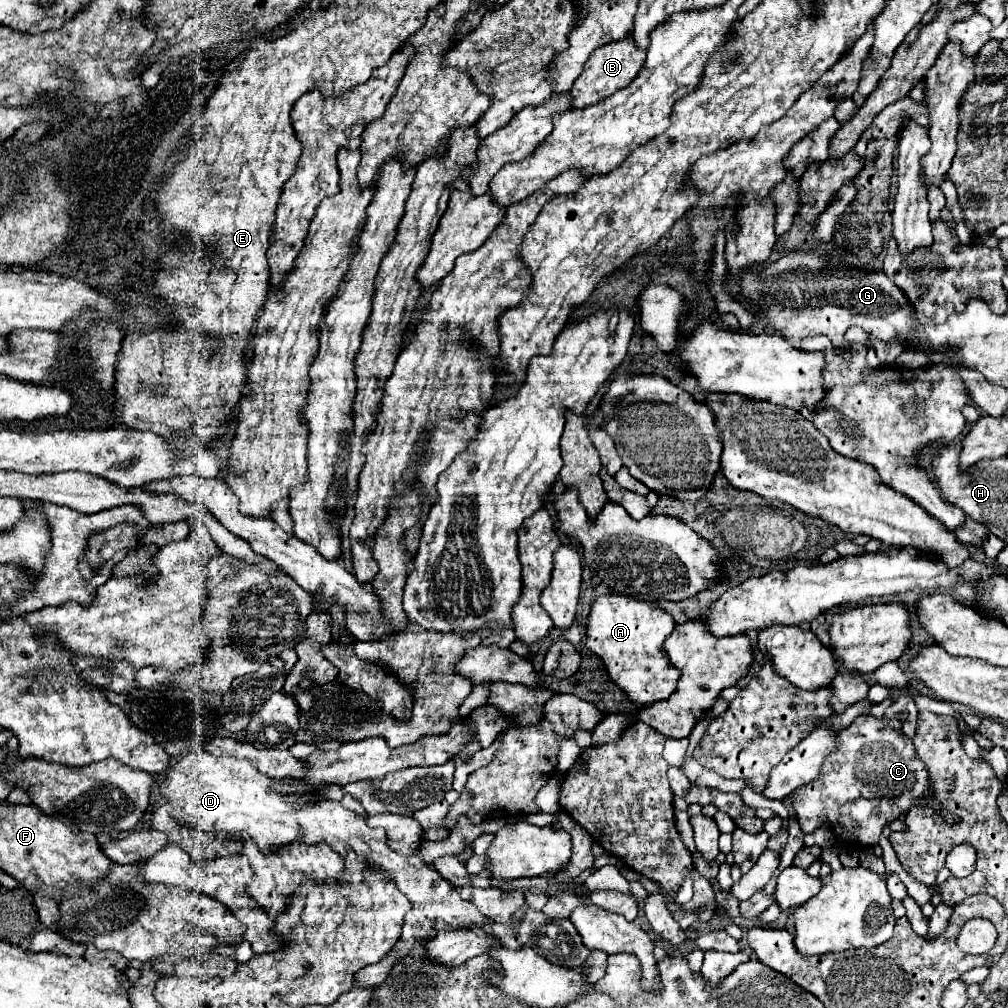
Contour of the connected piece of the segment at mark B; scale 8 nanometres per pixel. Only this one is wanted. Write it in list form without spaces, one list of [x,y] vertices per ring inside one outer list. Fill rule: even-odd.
[[[631,34],[623,38],[623,42],[609,42],[607,46],[599,46],[599,50],[595,50],[591,58],[585,62],[583,74],[577,78],[577,82],[571,88],[571,96],[575,102],[573,108],[585,108],[587,104],[601,102],[609,98],[613,92],[617,92],[619,88],[629,86],[631,80],[643,68],[643,64],[645,64],[645,50],[639,50],[639,46],[635,46]]]

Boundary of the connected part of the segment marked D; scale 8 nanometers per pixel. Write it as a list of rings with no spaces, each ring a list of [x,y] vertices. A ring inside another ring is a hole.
[[[189,752],[187,756],[179,758],[179,762],[169,770],[167,778],[163,780],[161,784],[161,794],[167,798],[167,800],[173,800],[179,804],[179,808],[175,810],[175,818],[183,824],[189,824],[197,830],[203,830],[203,832],[213,832],[213,834],[227,834],[227,838],[231,840],[247,840],[251,838],[259,850],[263,854],[273,854],[277,852],[279,848],[295,842],[297,838],[303,840],[305,844],[329,844],[337,854],[341,854],[341,858],[347,858],[347,852],[353,850],[357,854],[357,858],[363,858],[367,860],[373,868],[379,868],[383,870],[387,876],[391,876],[391,880],[395,882],[395,886],[399,888],[399,892],[403,892],[409,902],[413,904],[413,910],[407,914],[407,922],[403,924],[403,932],[401,932],[401,938],[397,942],[397,946],[389,952],[399,952],[401,950],[401,956],[397,956],[399,960],[403,958],[403,954],[411,952],[411,948],[418,942],[422,942],[426,939],[429,932],[435,930],[435,920],[441,918],[449,928],[473,928],[473,926],[487,926],[487,924],[493,924],[487,916],[483,916],[477,906],[469,900],[463,900],[459,890],[455,886],[451,886],[435,868],[431,868],[429,864],[425,864],[417,854],[411,854],[411,856],[403,856],[399,852],[395,852],[391,846],[389,846],[389,840],[387,840],[387,834],[381,830],[381,828],[369,828],[365,824],[365,816],[359,816],[351,810],[345,810],[341,806],[341,802],[333,802],[333,800],[309,800],[305,802],[299,810],[293,808],[293,804],[287,800],[289,796],[291,798],[297,798],[297,796],[319,796],[317,790],[305,790],[305,792],[277,792],[273,790],[273,786],[277,784],[289,784],[289,782],[299,782],[295,778],[269,778],[265,774],[261,774],[247,758],[231,758],[231,756],[213,756],[209,752]]]

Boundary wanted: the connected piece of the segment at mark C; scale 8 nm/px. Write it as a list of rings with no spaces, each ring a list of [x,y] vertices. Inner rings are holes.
[[[906,710],[893,716],[859,716],[849,728],[839,730],[837,752],[831,754],[819,780],[801,786],[791,794],[793,810],[805,834],[827,822],[843,846],[873,846],[891,814],[905,812],[927,794],[927,774],[915,755],[911,739],[901,730]]]

